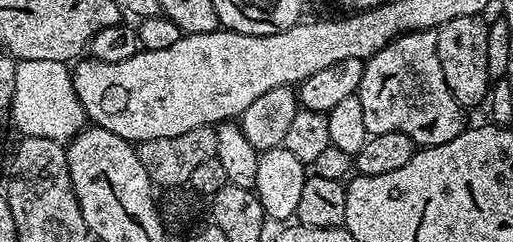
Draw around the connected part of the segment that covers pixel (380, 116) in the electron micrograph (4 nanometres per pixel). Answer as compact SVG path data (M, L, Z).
M411 30L409 34L399 34L370 58L365 59L357 96L367 135L404 132L404 136L408 136L415 147L425 148L448 144L448 140L456 140L458 133L464 129L464 108L458 103L456 96L452 96L444 80L444 68L440 68L438 56L438 35L434 30Z

